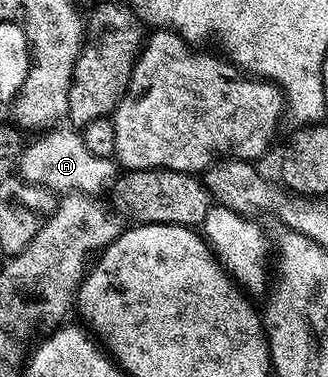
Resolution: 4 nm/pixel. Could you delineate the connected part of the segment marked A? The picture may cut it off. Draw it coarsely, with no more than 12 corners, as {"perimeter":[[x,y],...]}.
{"perimeter":[[43,130],[16,159],[25,182],[95,197],[120,175],[81,130]]}

